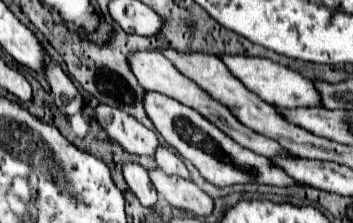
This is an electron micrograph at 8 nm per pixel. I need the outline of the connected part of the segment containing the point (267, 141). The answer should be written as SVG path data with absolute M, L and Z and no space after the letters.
M136 52L130 56L130 68L136 74L140 86L148 92L160 92L164 96L170 96L174 100L178 100L180 104L194 108L196 112L200 112L204 118L208 118L210 122L214 122L222 132L226 132L228 136L232 136L238 144L254 150L256 154L264 154L268 158L274 156L294 156L288 150L284 150L276 140L272 138L264 138L262 134L254 134L254 130L248 130L248 126L240 124L240 120L234 118L234 114L220 102L216 102L208 92L200 90L200 86L196 86L196 82L192 82L190 78L186 78L184 74L180 74L180 70L176 70L176 66L172 66L172 62L168 62L168 58L164 58L160 52Z

